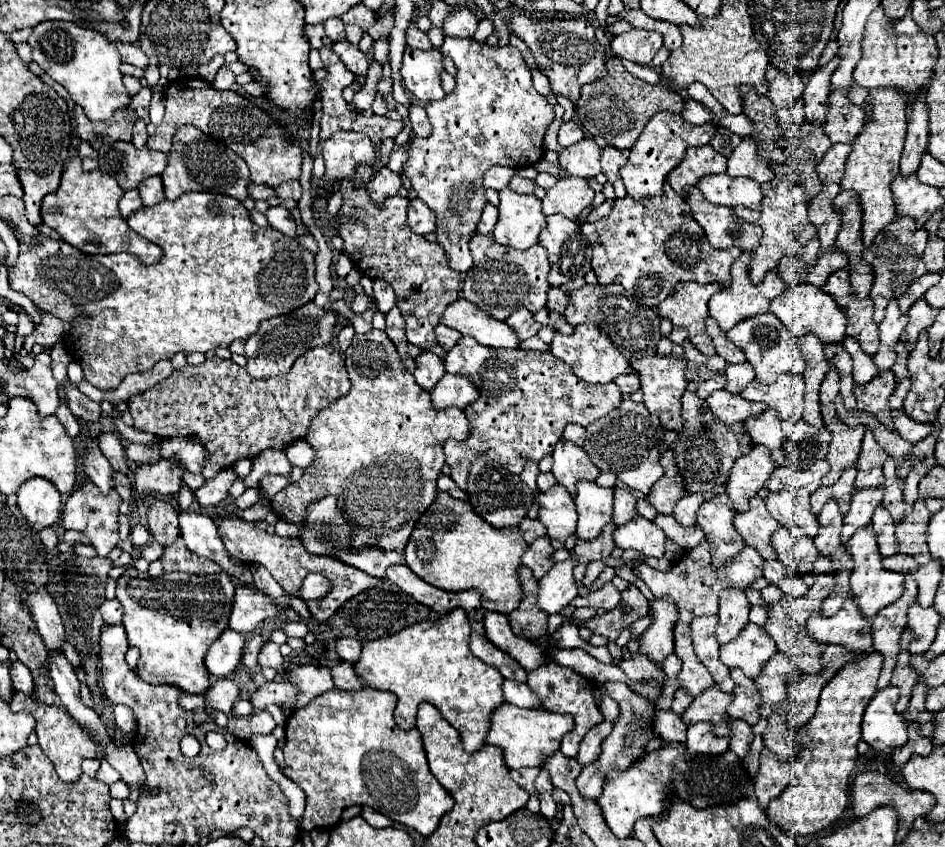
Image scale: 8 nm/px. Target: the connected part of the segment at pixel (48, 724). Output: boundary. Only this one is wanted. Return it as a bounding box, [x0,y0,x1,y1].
[9,692,97,782]

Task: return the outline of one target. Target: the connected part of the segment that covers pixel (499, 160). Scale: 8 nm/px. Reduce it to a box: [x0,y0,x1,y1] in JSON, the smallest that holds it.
[403,34,555,272]

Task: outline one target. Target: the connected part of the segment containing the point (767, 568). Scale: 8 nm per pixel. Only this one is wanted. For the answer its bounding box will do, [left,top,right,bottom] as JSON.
[763,560,785,584]

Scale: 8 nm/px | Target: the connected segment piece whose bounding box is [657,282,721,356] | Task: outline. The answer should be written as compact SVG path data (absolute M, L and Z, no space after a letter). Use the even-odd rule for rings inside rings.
M679 282L673 292L657 306L659 316L669 318L675 328L685 328L687 338L705 356L715 356L711 338L705 334L705 320L709 316L707 302L719 290L721 286L715 282L707 286L697 282Z

